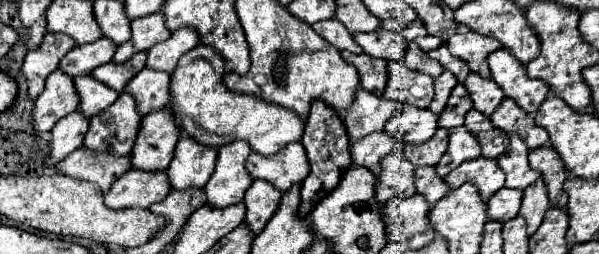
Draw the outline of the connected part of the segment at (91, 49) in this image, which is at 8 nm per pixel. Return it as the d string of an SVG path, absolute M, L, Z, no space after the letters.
M99 38L93 44L83 44L81 48L73 48L69 50L63 60L59 62L59 68L75 78L75 76L85 76L91 74L91 70L95 70L97 66L103 66L107 62L111 62L113 54L115 54L115 44L109 38Z

